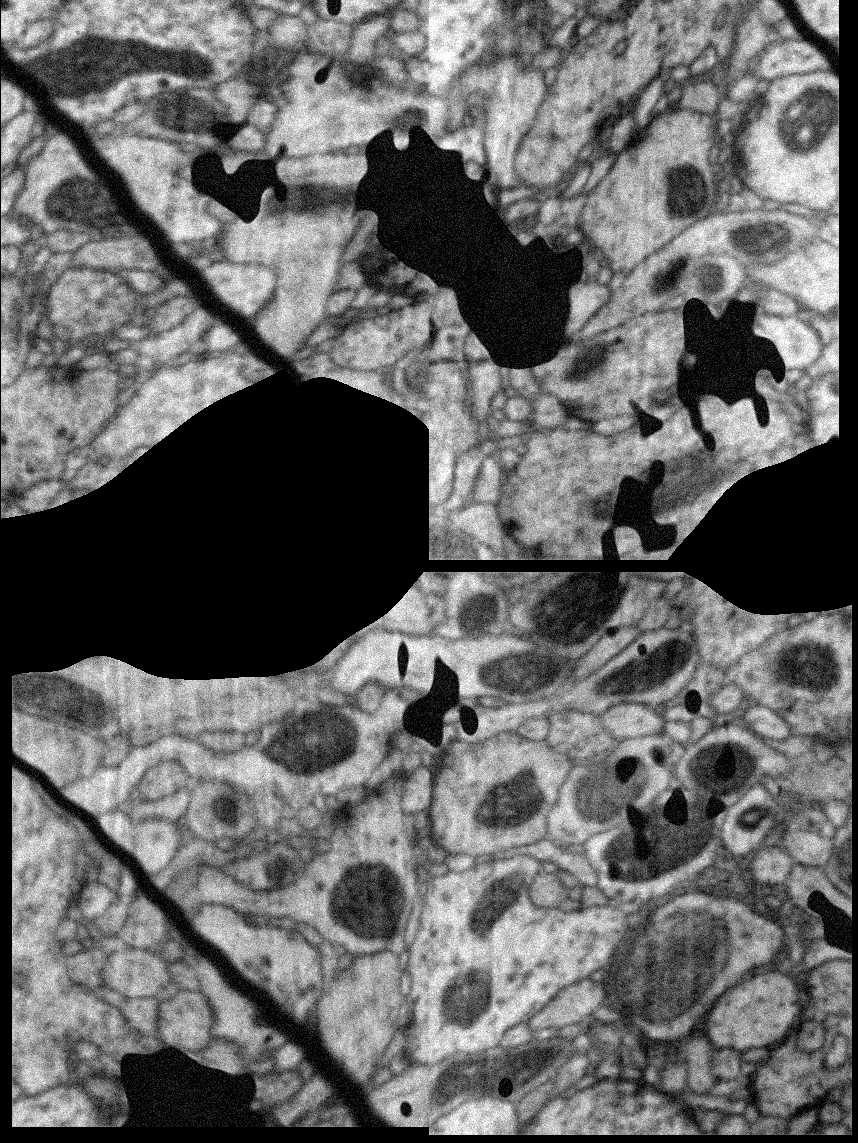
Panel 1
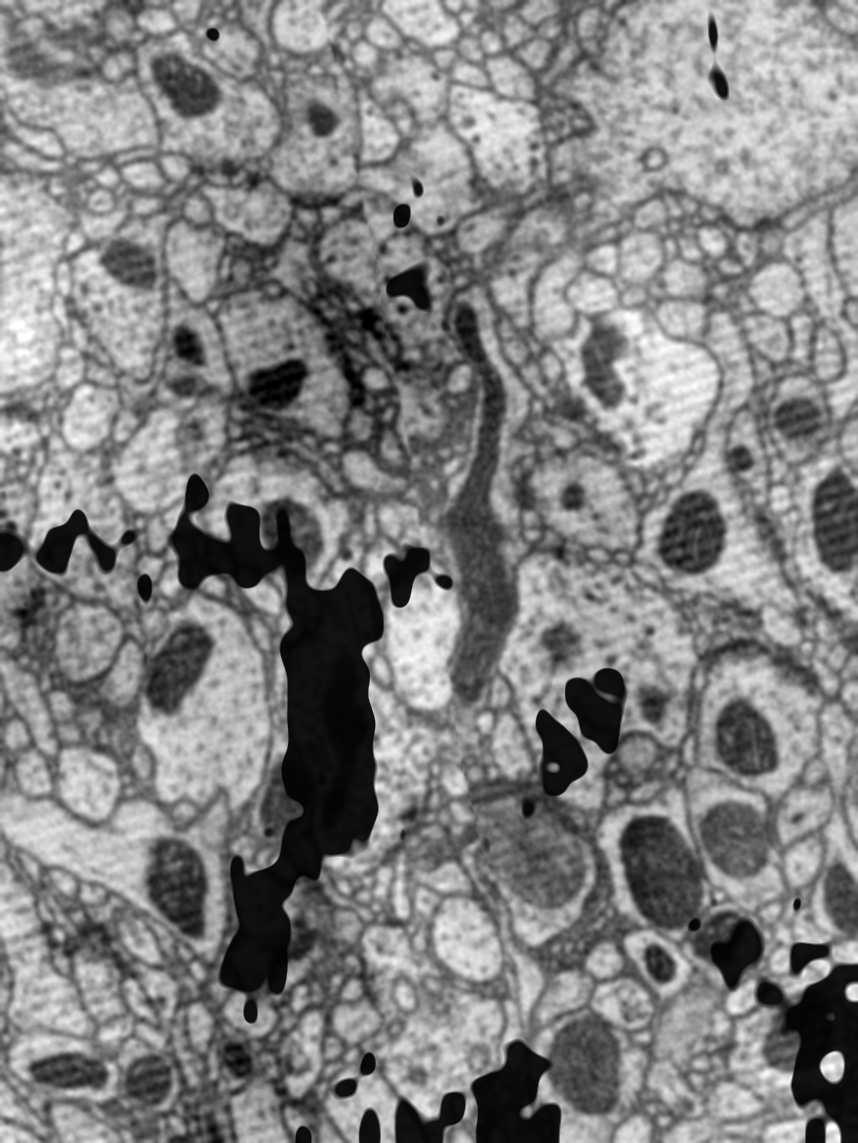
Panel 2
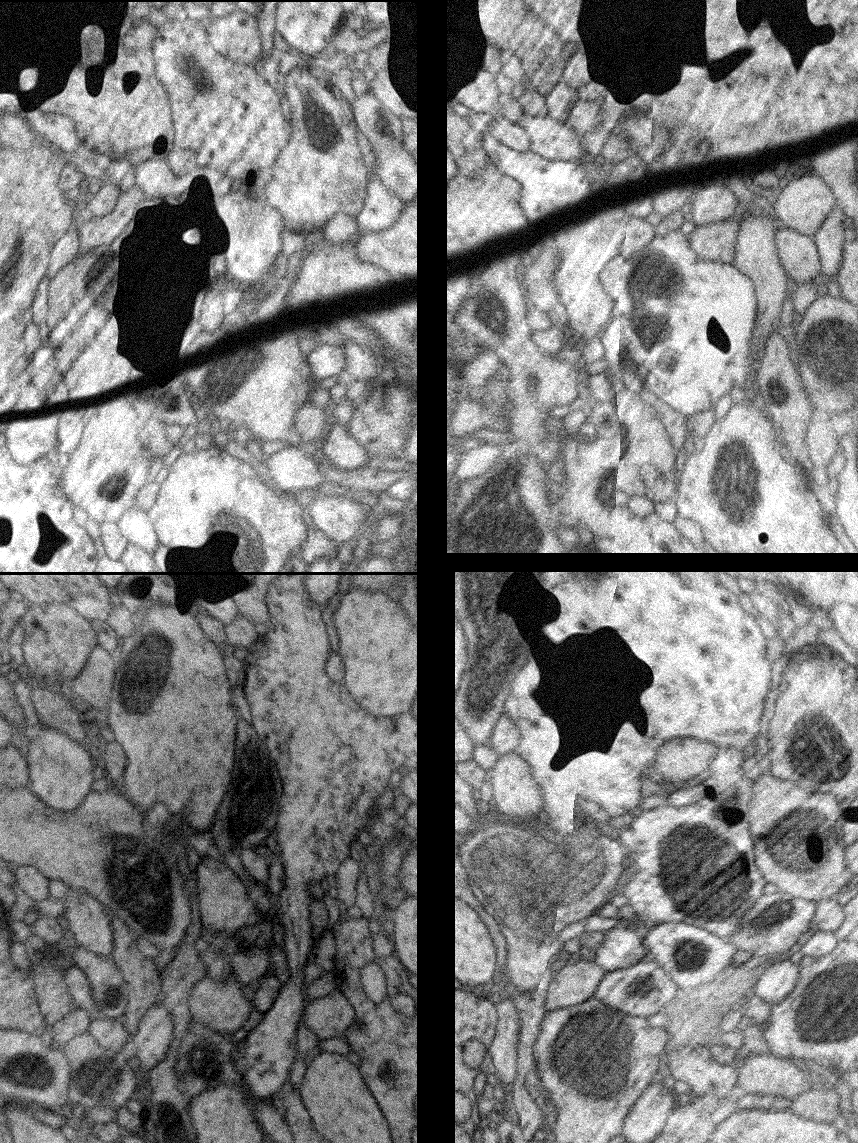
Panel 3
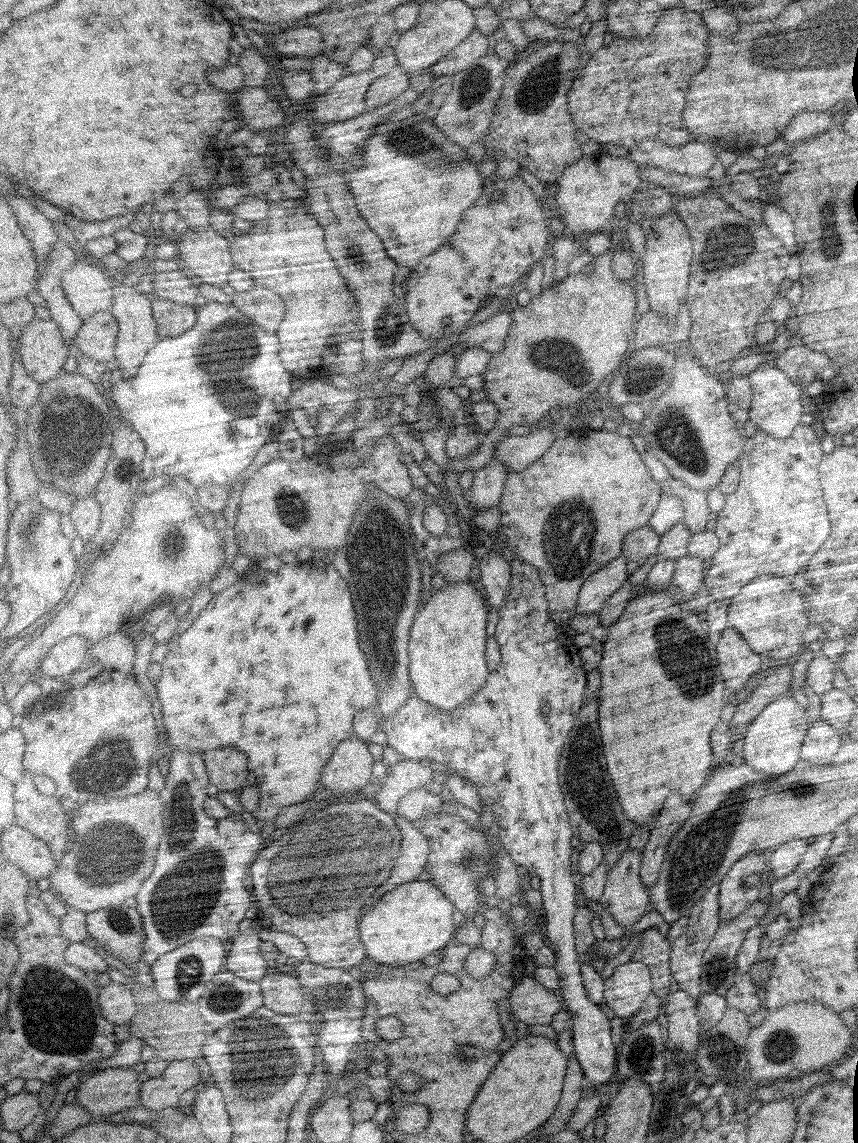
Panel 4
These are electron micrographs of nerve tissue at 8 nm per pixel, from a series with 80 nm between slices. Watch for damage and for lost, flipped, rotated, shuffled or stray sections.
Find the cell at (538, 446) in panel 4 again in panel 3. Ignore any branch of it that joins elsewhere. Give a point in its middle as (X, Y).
(295, 472)

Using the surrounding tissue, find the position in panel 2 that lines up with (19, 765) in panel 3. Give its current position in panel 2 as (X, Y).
(42, 770)

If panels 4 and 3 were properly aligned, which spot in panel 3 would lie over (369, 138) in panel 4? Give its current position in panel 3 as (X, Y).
(524, 177)

